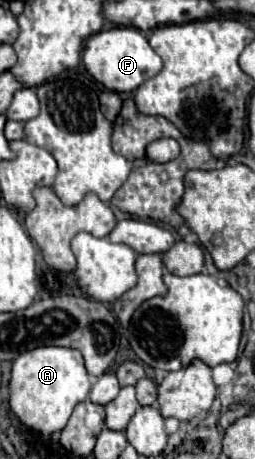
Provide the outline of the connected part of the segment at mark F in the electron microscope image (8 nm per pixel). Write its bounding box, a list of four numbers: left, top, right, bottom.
[83,27,163,93]

